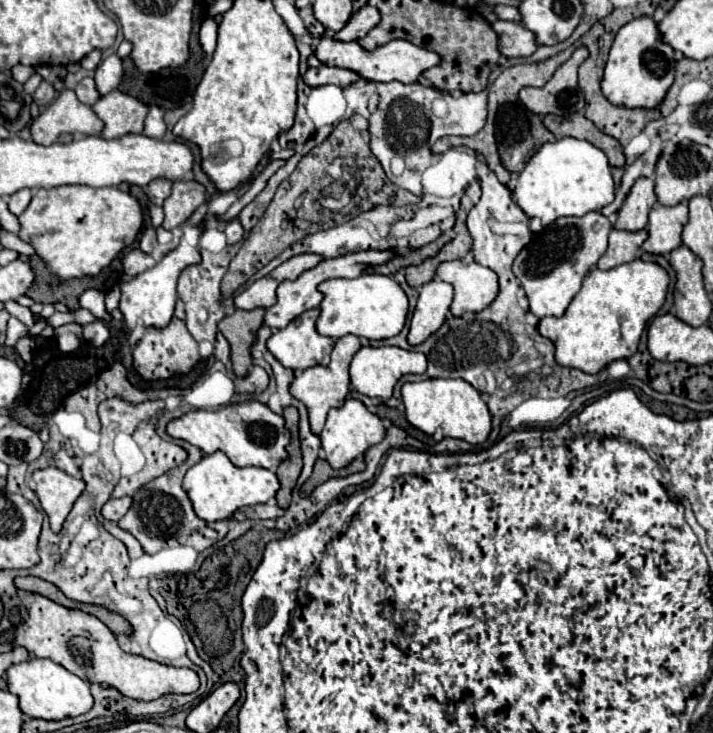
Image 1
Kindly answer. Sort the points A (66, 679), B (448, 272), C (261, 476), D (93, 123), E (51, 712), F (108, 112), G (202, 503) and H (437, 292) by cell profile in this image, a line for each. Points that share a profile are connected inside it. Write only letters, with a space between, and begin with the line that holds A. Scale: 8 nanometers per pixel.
A E
B
C G
D
F
H

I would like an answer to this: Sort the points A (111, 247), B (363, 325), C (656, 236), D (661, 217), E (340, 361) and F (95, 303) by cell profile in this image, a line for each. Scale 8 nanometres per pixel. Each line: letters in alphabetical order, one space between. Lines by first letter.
A
B
C D
E
F

